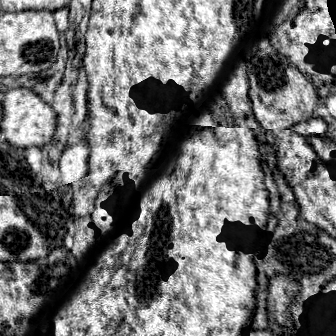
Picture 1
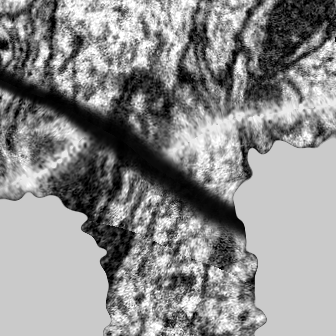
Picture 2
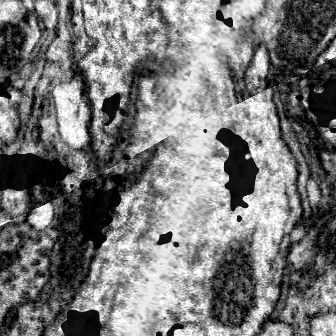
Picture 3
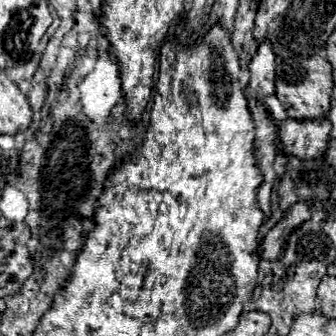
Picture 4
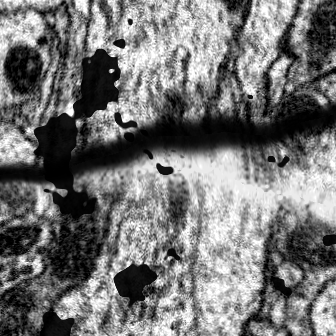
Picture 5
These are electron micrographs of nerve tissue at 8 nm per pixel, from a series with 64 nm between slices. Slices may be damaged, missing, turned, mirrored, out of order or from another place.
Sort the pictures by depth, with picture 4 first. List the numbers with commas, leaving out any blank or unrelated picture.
4, 3, 2, 5, 1

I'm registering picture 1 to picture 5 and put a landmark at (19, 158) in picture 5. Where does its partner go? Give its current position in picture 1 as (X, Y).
(30, 127)

